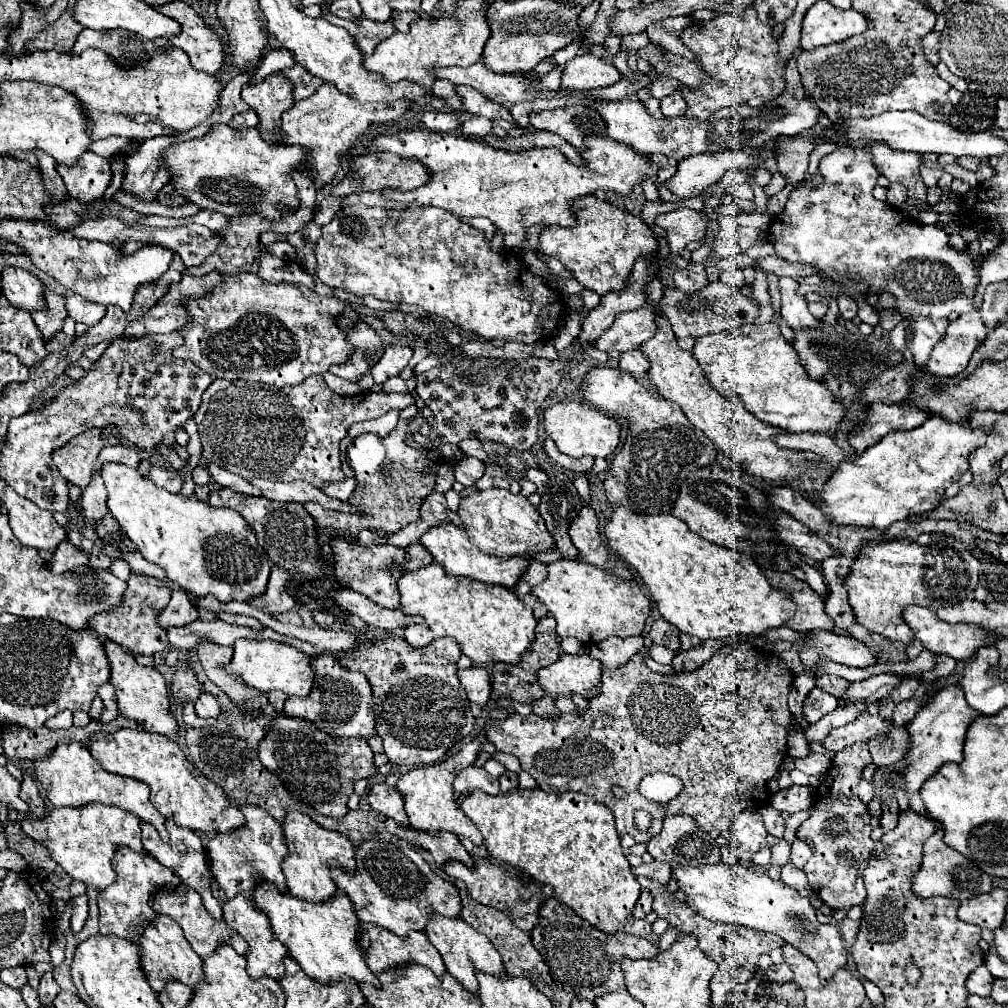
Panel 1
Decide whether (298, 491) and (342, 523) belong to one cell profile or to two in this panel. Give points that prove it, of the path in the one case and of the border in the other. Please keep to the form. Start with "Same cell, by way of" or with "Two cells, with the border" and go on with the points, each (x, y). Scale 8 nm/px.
Two cells, with the border (305, 505), (315, 504), (325, 509), (359, 515), (358, 508), (352, 503), (347, 502)

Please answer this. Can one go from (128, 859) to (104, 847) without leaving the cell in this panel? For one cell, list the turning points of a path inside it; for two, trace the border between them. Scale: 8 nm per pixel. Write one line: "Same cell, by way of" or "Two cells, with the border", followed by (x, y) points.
Two cells, with the border (99, 891), (115, 882), (115, 870), (111, 865), (111, 861), (118, 846), (129, 846), (132, 850), (139, 853), (144, 853), (145, 851)

